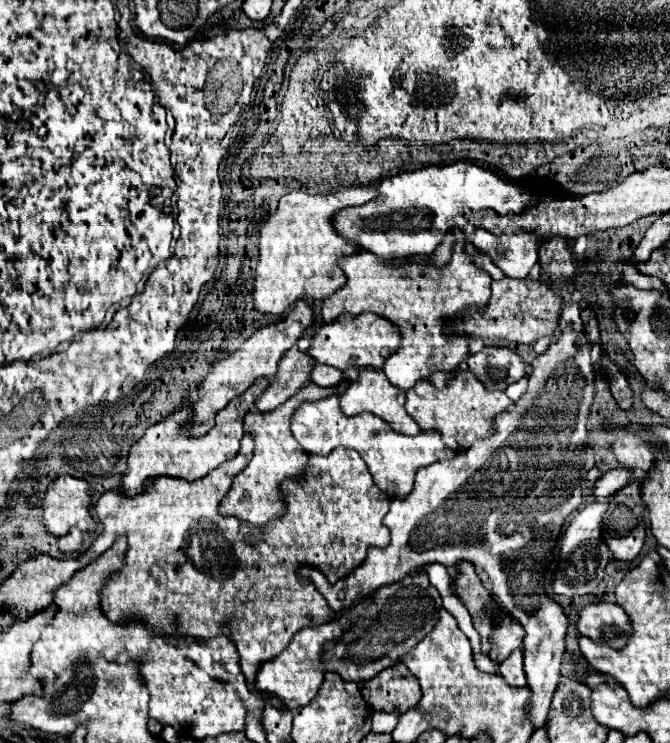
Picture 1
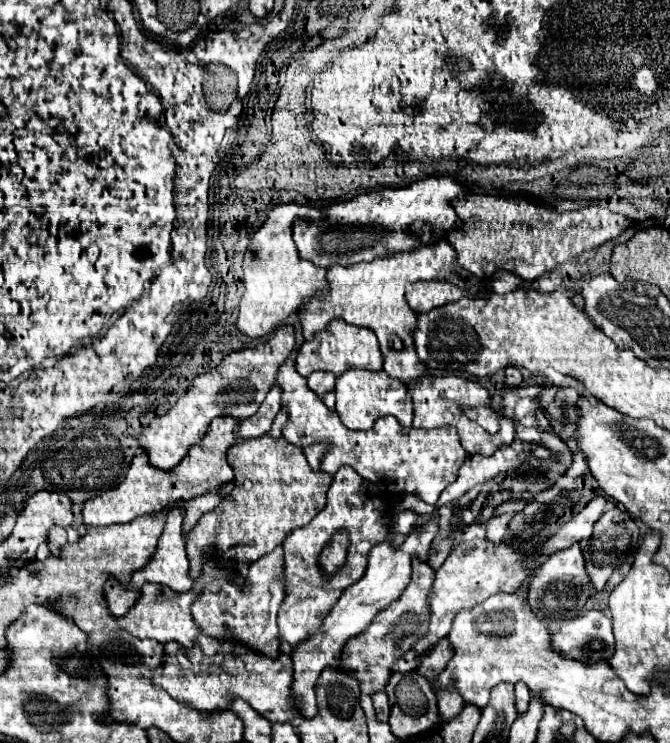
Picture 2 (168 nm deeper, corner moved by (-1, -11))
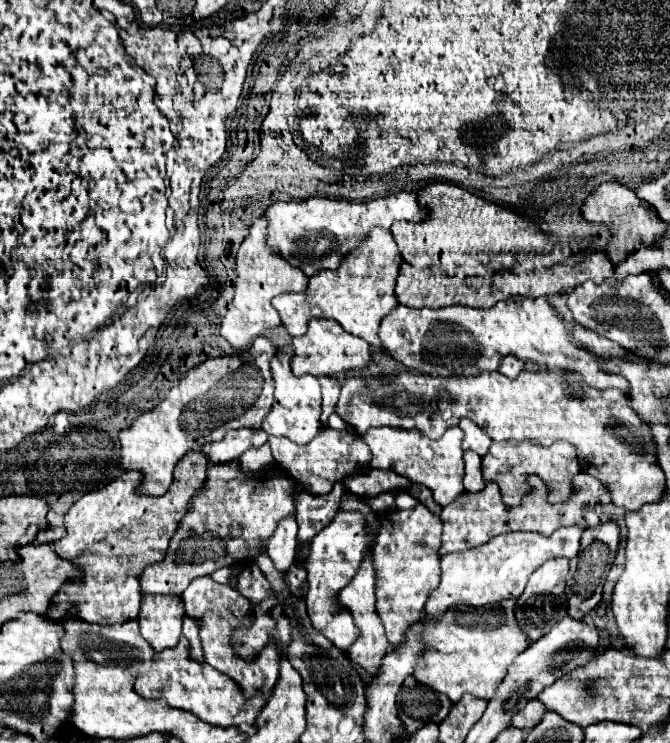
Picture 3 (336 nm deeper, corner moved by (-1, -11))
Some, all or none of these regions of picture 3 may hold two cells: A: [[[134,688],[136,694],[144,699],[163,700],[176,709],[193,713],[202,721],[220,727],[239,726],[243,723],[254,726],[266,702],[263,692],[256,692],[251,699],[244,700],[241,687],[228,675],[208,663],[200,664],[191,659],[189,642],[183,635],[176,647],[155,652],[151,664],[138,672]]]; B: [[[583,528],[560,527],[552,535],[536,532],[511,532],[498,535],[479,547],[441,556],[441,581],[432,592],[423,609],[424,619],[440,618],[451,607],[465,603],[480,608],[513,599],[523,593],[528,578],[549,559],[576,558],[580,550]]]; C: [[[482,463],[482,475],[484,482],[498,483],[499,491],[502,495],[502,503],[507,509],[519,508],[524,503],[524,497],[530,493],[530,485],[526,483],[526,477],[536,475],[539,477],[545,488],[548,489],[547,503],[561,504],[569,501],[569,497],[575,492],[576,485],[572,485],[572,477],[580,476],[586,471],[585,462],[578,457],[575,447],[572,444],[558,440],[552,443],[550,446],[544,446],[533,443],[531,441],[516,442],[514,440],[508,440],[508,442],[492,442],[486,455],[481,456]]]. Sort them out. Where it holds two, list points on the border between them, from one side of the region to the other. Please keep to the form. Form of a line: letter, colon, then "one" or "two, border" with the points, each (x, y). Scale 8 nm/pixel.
A: one
B: one
C: one

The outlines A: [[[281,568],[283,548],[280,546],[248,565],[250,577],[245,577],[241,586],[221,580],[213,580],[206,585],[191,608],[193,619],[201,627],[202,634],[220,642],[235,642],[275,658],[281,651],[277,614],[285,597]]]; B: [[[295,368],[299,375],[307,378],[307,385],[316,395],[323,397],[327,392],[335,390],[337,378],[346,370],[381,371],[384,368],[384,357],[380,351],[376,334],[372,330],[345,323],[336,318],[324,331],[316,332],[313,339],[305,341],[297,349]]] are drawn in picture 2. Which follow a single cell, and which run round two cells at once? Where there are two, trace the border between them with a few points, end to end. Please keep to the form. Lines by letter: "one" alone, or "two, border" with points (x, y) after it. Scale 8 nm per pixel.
A: one
B: two, border (306, 377), (311, 372), (319, 369), (331, 371), (337, 377)

